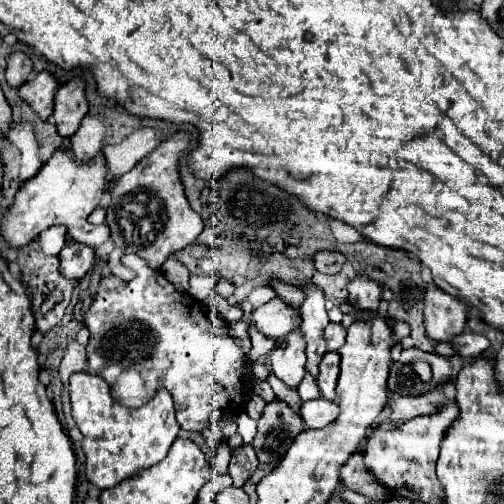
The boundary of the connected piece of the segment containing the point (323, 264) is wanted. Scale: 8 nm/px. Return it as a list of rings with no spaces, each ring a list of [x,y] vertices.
[[[320,251],[314,257],[314,265],[326,275],[340,273],[344,263],[346,263],[346,257],[342,253],[338,253],[338,251]]]

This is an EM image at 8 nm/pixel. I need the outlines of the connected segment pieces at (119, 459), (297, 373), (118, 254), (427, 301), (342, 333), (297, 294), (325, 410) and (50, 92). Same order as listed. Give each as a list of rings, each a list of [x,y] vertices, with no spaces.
[[[78,371],[70,377],[70,401],[76,427],[84,435],[86,475],[100,489],[110,489],[138,469],[162,461],[180,431],[180,423],[174,417],[174,403],[166,389],[158,389],[142,407],[126,407],[114,399],[112,387],[100,375]]]
[[[300,327],[290,331],[276,345],[276,349],[272,349],[270,361],[276,377],[280,377],[290,387],[298,387],[306,365],[306,341]]]
[[[178,131],[162,141],[148,157],[144,157],[132,171],[124,173],[112,193],[106,209],[106,223],[112,229],[114,251],[108,257],[108,267],[120,279],[128,279],[128,267],[122,265],[122,255],[136,253],[158,269],[168,255],[194,243],[204,229],[202,215],[198,215],[184,193],[184,185],[178,171],[178,155],[190,151],[190,133]]]
[[[426,283],[424,293],[424,323],[426,335],[434,341],[450,341],[462,333],[466,325],[468,305],[462,299],[448,295],[434,283]]]
[[[330,323],[324,331],[324,339],[326,339],[330,351],[338,351],[346,339],[346,327],[342,323]]]
[[[272,279],[272,281],[270,281],[270,287],[274,289],[276,297],[280,297],[282,301],[286,301],[288,307],[300,309],[300,305],[302,305],[302,301],[304,301],[304,293],[302,293],[300,287],[290,285],[290,283],[282,283],[282,281],[278,281],[278,279]]]
[[[324,397],[304,401],[300,407],[300,417],[306,427],[320,429],[338,417],[338,405],[334,401],[324,399]]]
[[[40,71],[30,81],[26,81],[18,93],[42,119],[48,119],[54,109],[54,95],[58,85],[58,79],[50,71]]]

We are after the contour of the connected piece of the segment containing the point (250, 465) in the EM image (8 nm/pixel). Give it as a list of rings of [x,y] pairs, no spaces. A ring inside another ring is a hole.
[[[240,445],[240,447],[236,447],[232,451],[232,459],[230,459],[230,467],[228,467],[228,473],[234,479],[234,485],[242,487],[250,479],[250,475],[258,467],[258,463],[260,461],[258,461],[252,445]]]

